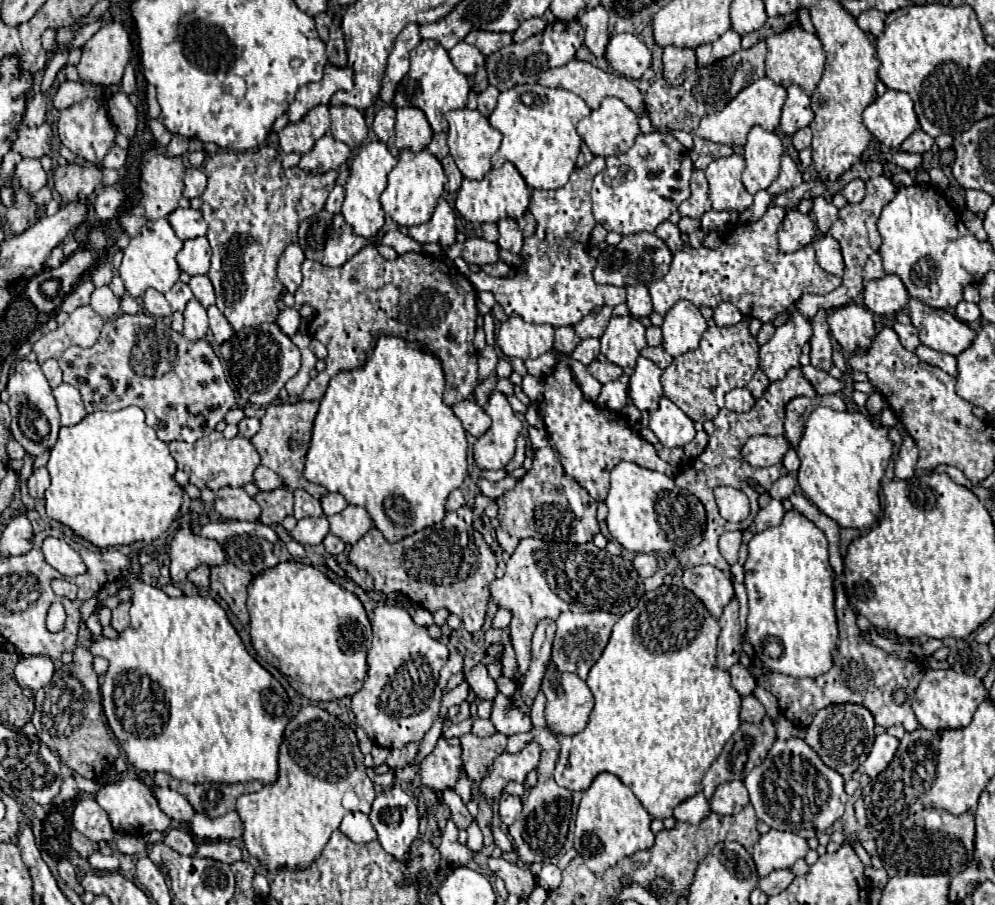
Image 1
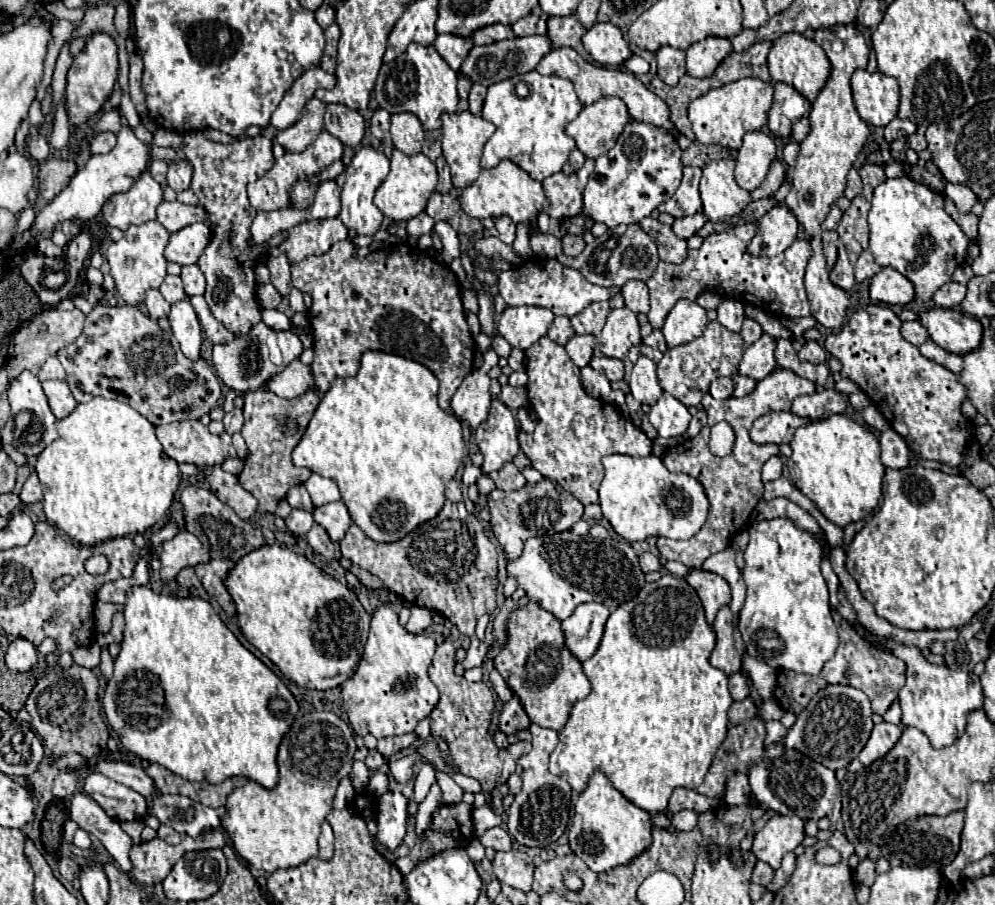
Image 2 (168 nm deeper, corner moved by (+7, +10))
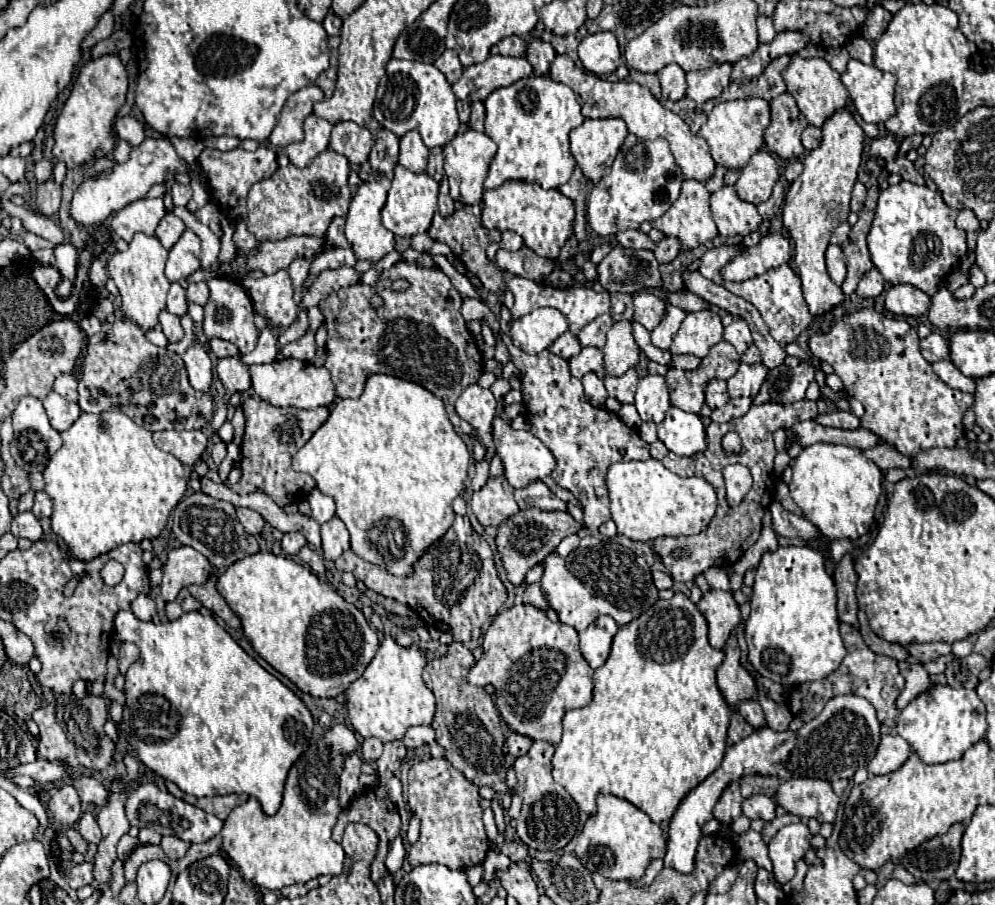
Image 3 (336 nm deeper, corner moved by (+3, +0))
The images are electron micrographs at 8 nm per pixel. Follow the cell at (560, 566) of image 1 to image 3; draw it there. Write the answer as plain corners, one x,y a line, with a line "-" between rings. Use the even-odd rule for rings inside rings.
603,542
595,548
577,548
569,556
551,552
541,564
545,570
539,584
545,602
557,612
563,624
573,626
577,632
585,630
601,614
611,616
623,626
657,600
657,590
645,558
617,542

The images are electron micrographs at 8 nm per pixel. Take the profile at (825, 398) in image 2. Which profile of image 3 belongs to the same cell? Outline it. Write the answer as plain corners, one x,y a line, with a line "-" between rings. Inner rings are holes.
833,410
833,412
819,414
819,416
815,418
815,422
823,424
823,426
847,428
847,430
855,430
855,428
859,428
859,418
855,418
851,412
843,412
843,410

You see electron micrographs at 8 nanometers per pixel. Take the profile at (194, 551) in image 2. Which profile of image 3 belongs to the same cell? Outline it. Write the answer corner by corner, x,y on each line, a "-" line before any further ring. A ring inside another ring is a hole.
191,546
173,548
167,554
167,564
163,566
163,582
161,582
161,598
165,602
173,602
181,588
191,584
203,584
213,566
209,560
193,550

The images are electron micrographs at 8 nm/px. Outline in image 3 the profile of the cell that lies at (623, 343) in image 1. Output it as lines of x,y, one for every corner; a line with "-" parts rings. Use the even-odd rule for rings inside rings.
629,320
615,322
607,332
607,344
603,348
605,368
613,376
625,374
639,362
639,346
633,338
633,328

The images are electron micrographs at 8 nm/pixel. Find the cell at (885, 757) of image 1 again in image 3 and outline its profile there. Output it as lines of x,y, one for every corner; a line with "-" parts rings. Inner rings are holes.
881,736
879,748
875,758
867,764
867,770
871,774
889,774
895,772
911,754
909,744
901,736

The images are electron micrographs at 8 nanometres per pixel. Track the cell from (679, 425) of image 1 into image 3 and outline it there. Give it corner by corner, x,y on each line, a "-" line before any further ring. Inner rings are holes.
671,406
665,414
665,420
657,424
659,440
679,456
693,456
703,452
707,446
705,426
701,418
691,412
683,412

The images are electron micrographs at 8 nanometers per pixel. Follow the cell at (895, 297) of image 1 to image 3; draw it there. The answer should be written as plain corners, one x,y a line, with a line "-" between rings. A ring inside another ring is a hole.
895,284
885,294
885,308
897,316
921,316
929,306
931,298
909,284

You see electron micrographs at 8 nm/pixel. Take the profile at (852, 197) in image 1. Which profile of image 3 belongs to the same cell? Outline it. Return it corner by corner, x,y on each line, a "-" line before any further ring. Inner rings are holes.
857,182
853,186
853,194
851,194
851,210
859,212
861,206
863,206
863,202
865,202
865,198
867,198
867,188
865,188
863,182

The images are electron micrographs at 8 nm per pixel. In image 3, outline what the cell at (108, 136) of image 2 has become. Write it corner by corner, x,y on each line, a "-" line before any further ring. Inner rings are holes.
117,140
113,152
111,152
111,158
115,162
125,162
129,158
129,152
131,152
131,146
125,142
125,140

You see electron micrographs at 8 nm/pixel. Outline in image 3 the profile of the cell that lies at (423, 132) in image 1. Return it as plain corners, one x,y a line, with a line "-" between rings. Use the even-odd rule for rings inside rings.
409,130
405,136
401,136
401,150
399,150
399,164
409,168
411,172
425,172
429,150
423,144
417,130

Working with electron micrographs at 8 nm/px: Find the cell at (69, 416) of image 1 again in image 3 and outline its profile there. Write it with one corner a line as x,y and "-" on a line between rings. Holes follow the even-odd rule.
51,392
45,400
43,406
47,410
47,416
51,420
51,426
59,432
67,430
69,426
73,426
73,422
79,418
81,408
77,402
69,402
63,396
59,396
57,392

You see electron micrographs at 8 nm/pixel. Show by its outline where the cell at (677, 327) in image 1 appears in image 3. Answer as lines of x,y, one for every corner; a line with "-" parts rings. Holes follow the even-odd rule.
709,310
689,312
669,348
671,354
693,354
703,358
723,336
721,318

